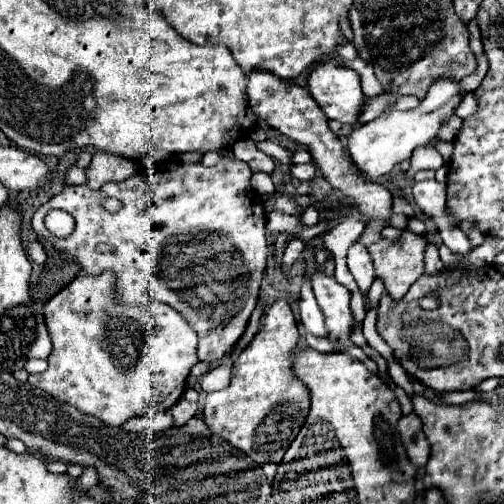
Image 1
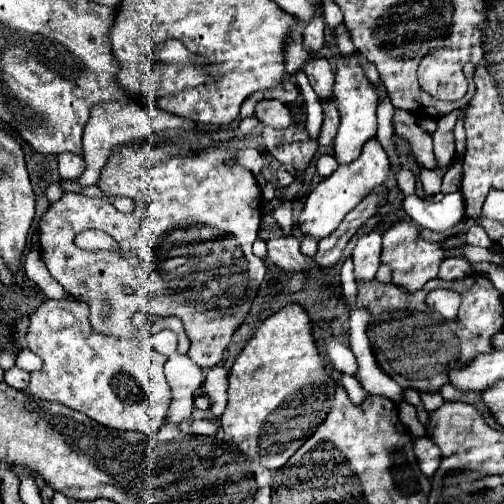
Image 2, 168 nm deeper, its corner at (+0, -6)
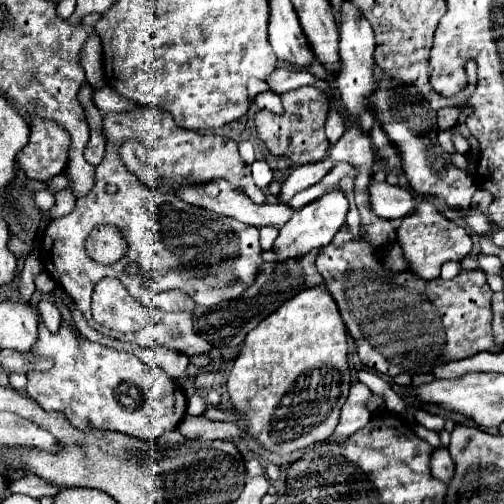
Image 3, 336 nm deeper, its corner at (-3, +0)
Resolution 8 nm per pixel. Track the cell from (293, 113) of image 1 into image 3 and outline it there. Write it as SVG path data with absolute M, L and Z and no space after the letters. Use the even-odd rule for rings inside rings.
M262 92L262 94L258 94L256 96L256 106L260 108L260 110L270 110L270 112L274 112L274 114L284 114L284 108L282 108L282 102L280 102L280 98L278 98L278 94L274 94L274 92Z

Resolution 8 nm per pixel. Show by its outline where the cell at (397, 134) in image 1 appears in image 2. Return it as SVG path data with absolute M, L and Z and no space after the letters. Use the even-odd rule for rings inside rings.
M371 138L361 152L361 158L357 158L353 164L347 166L339 166L339 170L321 180L315 190L307 196L305 206L297 218L297 226L303 234L321 240L325 236L329 236L333 232L333 228L337 228L341 224L341 220L359 204L359 200L363 196L367 196L375 186L381 186L389 176L389 158L385 154L383 148L379 148L379 140Z

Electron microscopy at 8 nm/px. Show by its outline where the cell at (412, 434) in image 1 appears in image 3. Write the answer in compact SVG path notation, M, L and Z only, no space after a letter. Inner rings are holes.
M444 446L436 448L432 452L432 458L430 458L430 470L432 470L432 476L442 480L442 482L448 482L454 474L454 462L448 454L448 450Z

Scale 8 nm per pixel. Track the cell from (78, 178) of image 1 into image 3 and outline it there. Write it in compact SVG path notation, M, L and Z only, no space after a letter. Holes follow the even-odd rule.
M40 190L40 192L36 192L36 194L34 194L34 200L36 200L36 206L38 206L42 212L48 212L48 210L54 206L54 202L56 202L56 198L54 198L54 194L52 194L50 190Z

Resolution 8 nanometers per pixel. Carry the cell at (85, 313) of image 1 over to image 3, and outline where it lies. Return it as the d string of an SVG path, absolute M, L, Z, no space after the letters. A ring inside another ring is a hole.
M40 320L38 340L30 352L38 358L50 358L54 366L46 372L28 372L26 394L44 410L64 412L80 430L94 424L102 430L116 430L156 442L164 430L176 428L186 416L186 394L178 390L176 382L164 370L144 364L126 350L90 342L70 328L68 322L62 322L60 330L52 334L44 320Z

